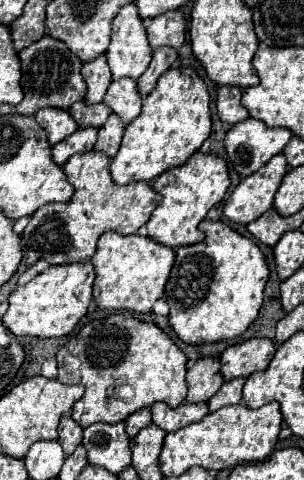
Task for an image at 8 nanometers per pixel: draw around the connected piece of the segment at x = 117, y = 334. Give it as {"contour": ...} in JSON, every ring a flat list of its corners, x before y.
{"contour":[[127,312,85,324,79,336,71,338,57,352,57,380,63,384,83,384,85,396,73,406,71,418,87,428,95,422,117,424,139,408,165,402,169,408,183,404,187,394,185,354,155,324,139,322]]}

